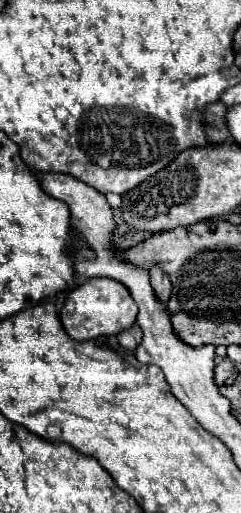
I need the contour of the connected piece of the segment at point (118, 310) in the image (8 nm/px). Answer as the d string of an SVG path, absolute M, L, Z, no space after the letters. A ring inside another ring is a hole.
M93 278L73 288L67 294L67 300L59 314L61 314L65 332L73 340L85 342L85 340L95 340L99 336L115 336L121 330L131 328L137 320L137 304L121 282L115 282L109 278Z

